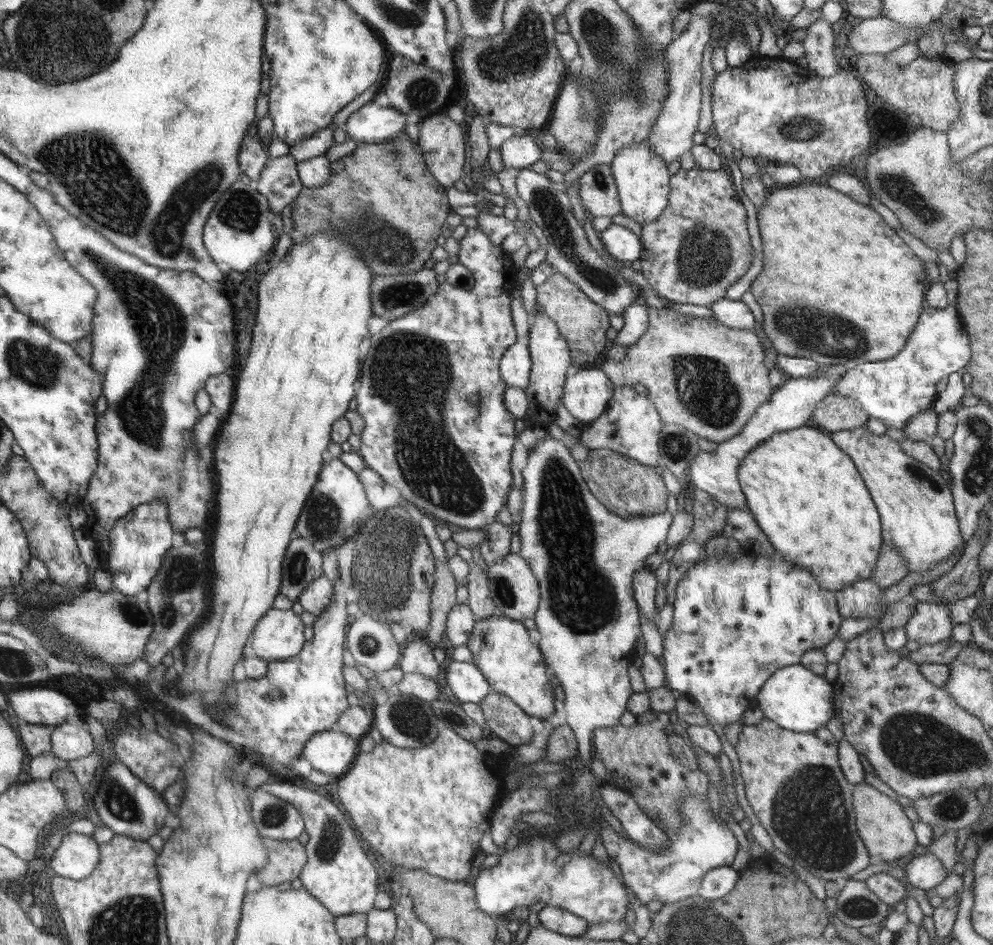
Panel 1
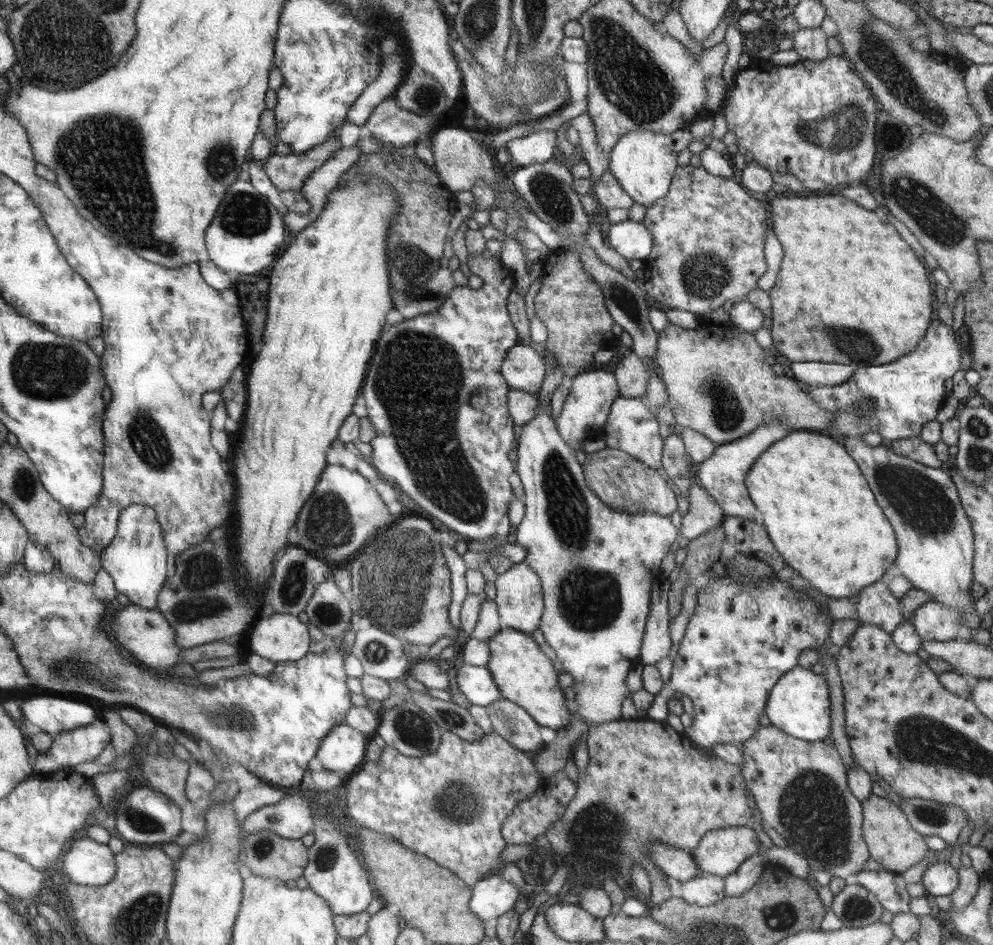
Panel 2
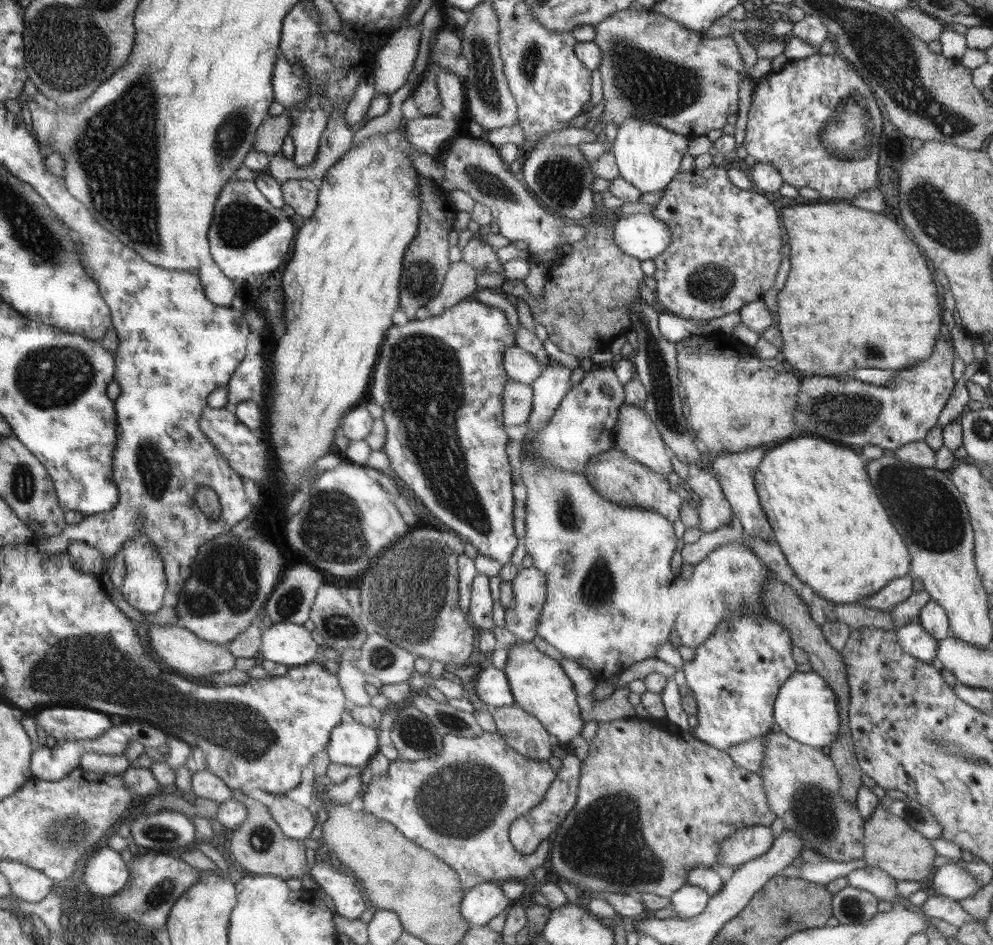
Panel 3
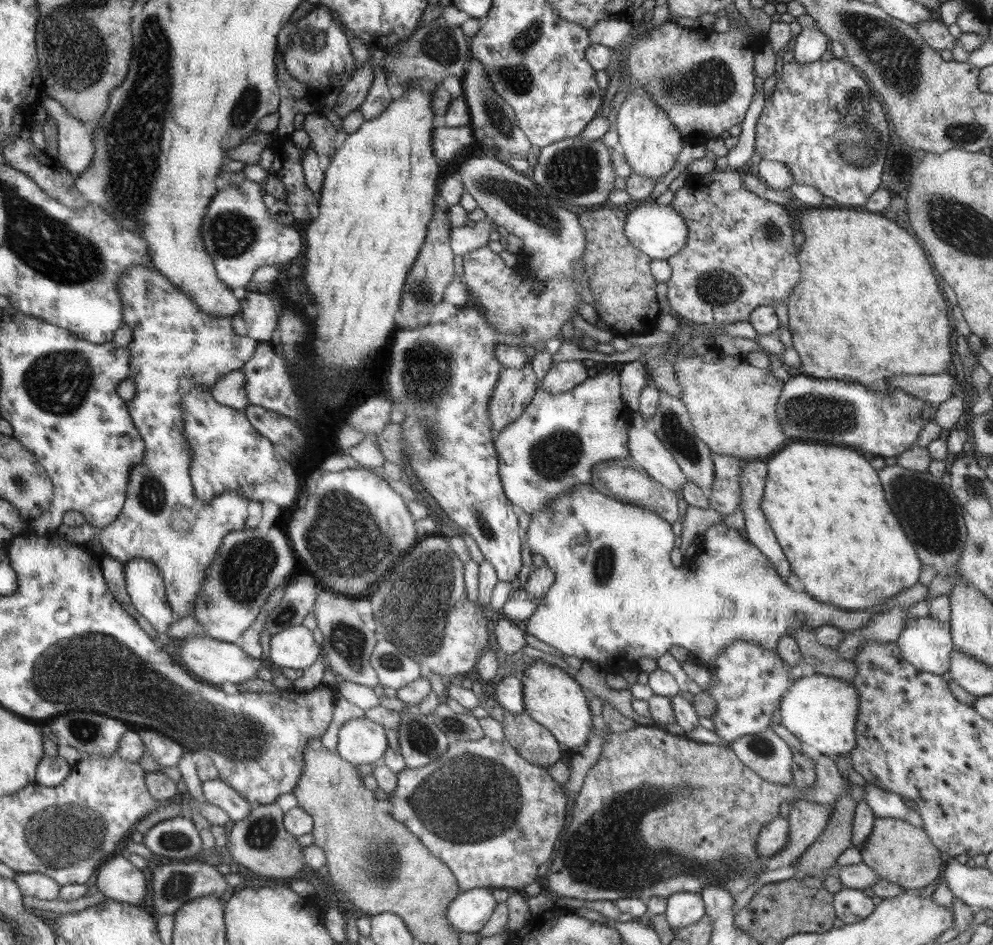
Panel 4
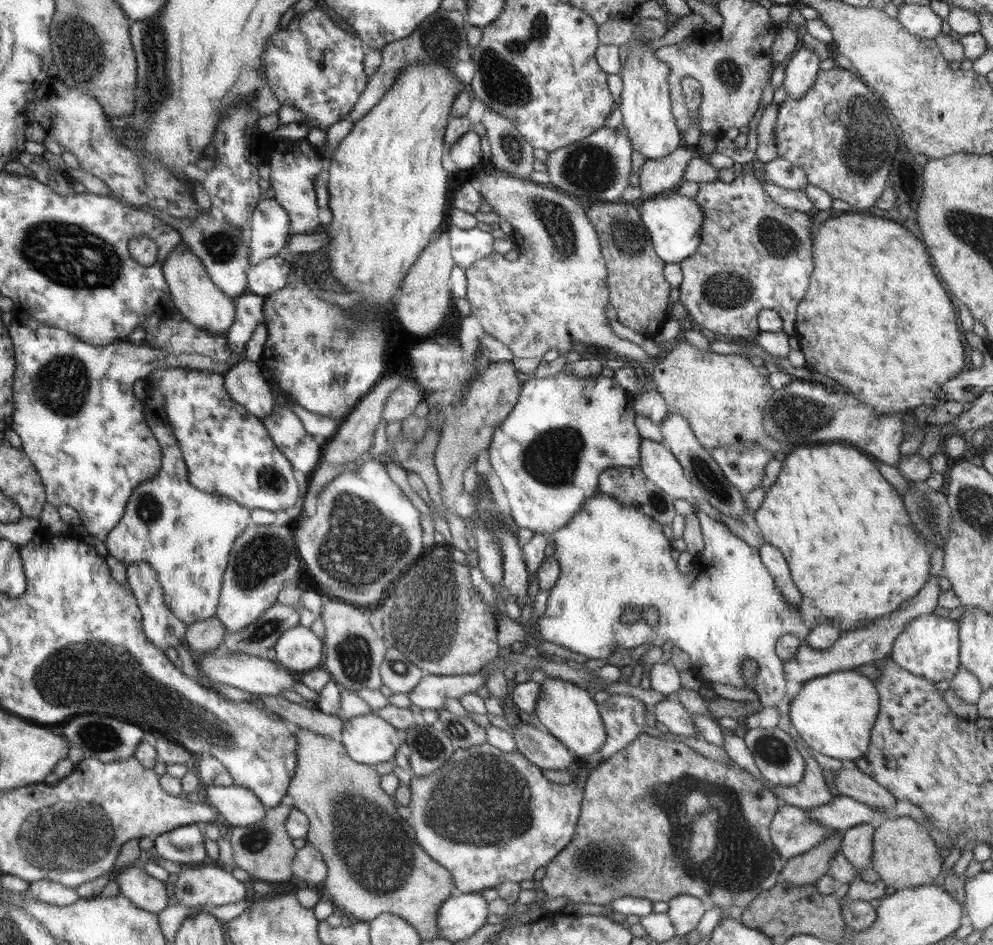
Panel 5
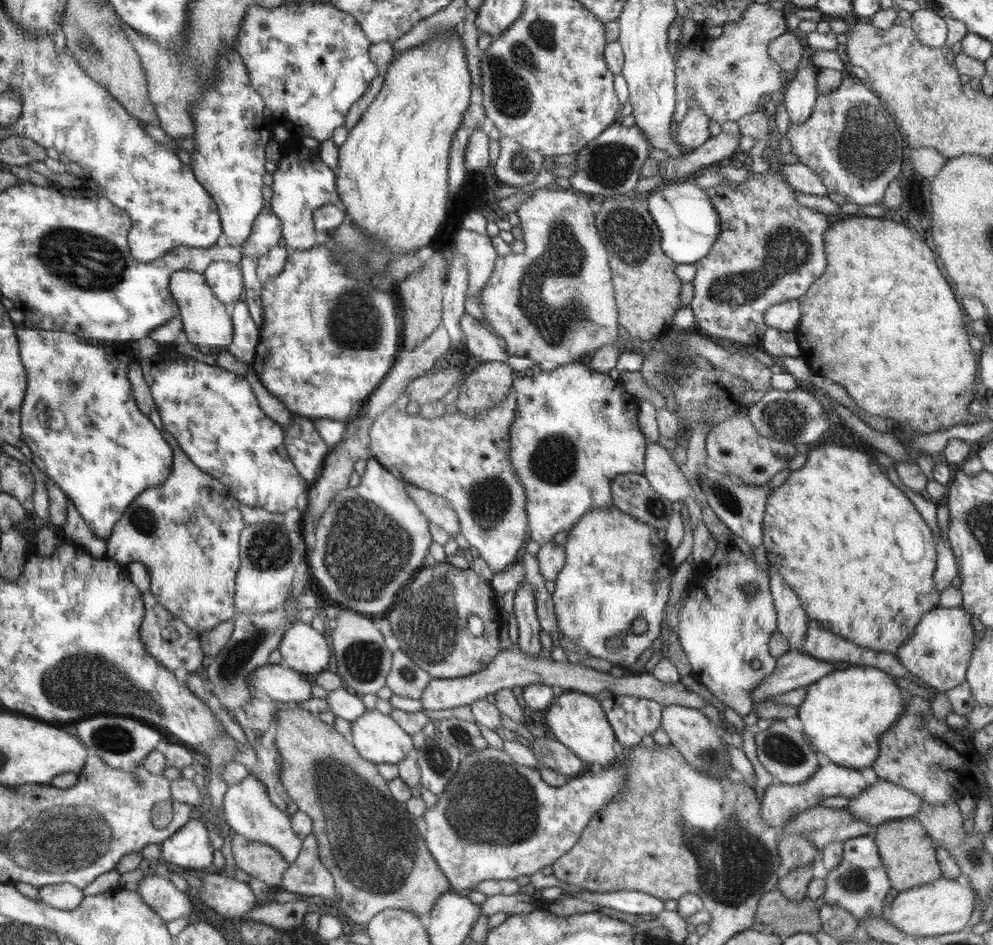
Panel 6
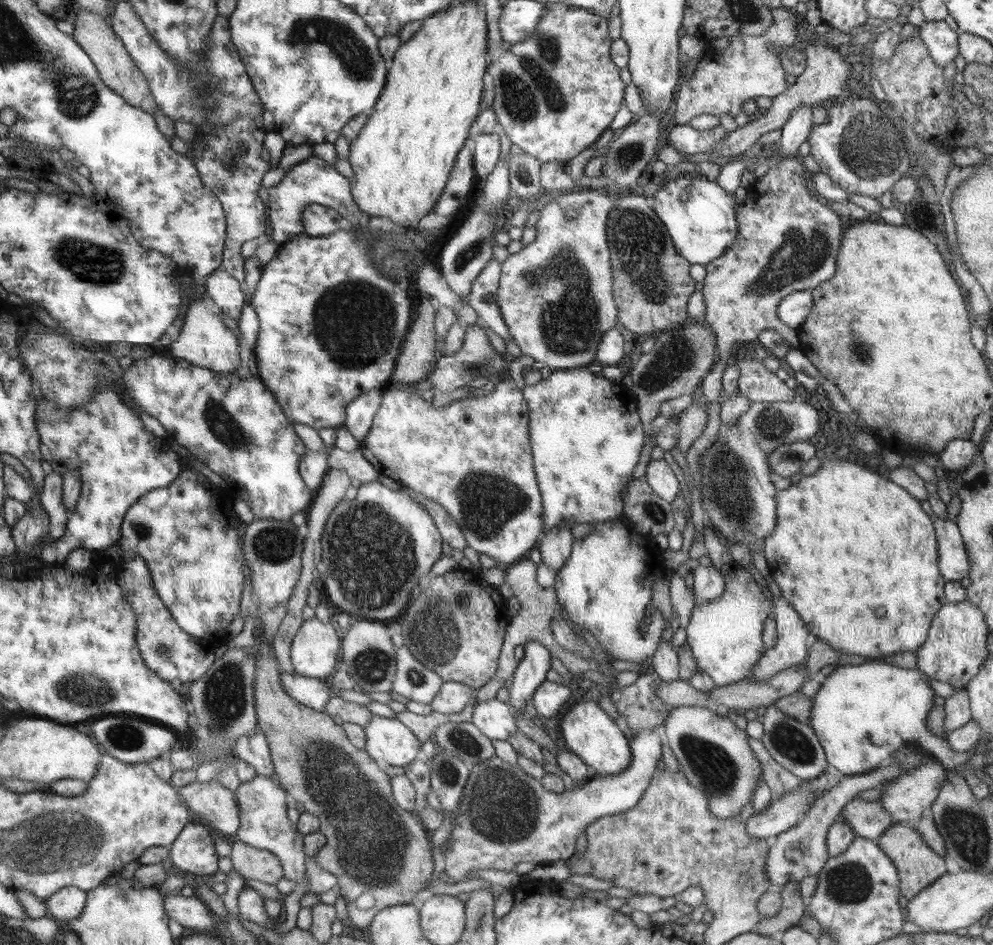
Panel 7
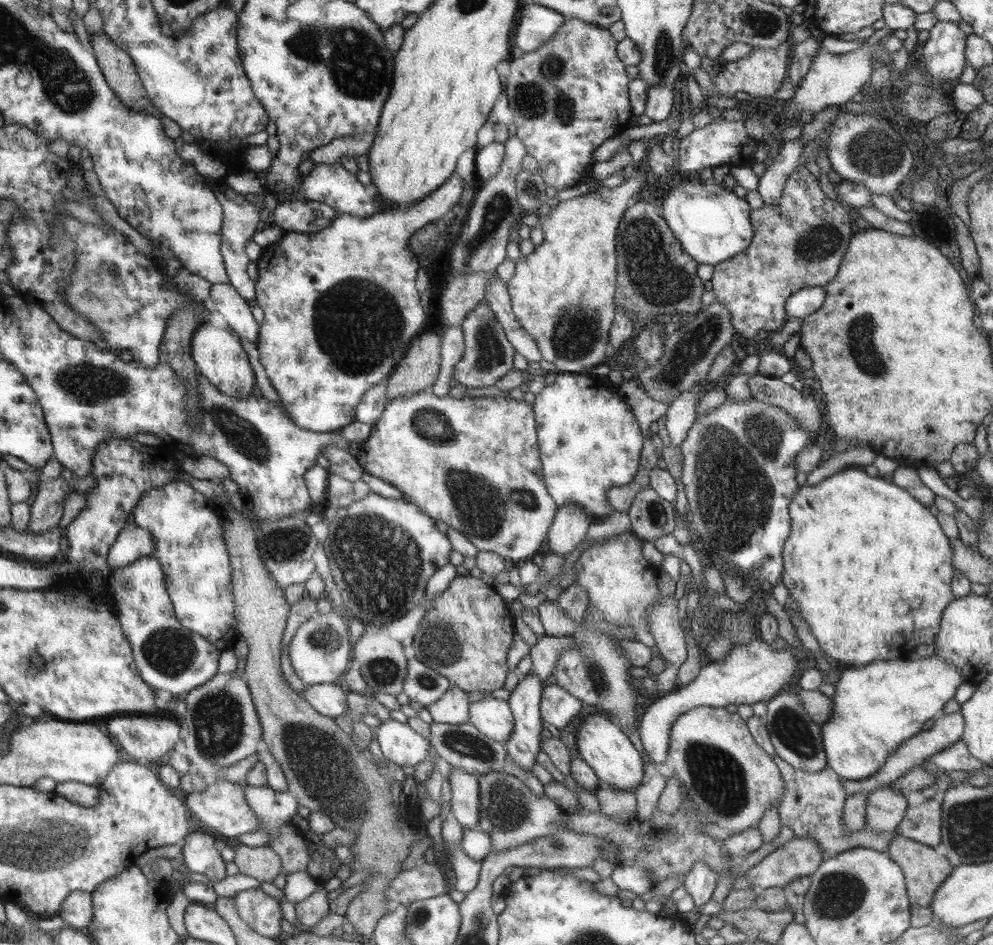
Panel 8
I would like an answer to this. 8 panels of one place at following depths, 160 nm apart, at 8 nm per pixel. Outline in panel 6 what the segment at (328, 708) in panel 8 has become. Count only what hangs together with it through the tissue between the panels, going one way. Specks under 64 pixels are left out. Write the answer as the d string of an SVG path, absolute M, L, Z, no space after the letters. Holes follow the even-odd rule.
M268 663L256 670L256 674L250 675L249 684L254 690L261 690L278 703L298 704L312 698L310 690L315 684L311 677L294 669Z

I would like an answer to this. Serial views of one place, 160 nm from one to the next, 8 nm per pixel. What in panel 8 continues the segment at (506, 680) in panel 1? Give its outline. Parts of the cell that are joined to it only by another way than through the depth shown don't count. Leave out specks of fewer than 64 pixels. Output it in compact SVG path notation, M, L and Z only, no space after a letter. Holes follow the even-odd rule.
M597 712L584 717L576 732L576 748L580 758L594 769L600 781L624 792L636 791L636 788L642 785L645 772L640 752L632 745L628 735L606 714Z

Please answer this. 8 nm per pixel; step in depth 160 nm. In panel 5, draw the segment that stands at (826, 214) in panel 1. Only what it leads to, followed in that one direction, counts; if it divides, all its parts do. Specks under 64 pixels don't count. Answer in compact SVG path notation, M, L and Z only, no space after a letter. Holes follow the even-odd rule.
M858 210L844 212L841 216L830 217L823 222L818 232L813 234L812 246L814 270L810 273L810 286L804 299L798 304L795 320L795 336L799 340L800 350L806 357L806 366L836 380L840 386L844 386L846 391L856 395L859 400L871 404L871 407L874 407L873 411L878 411L881 415L895 412L911 413L917 406L936 406L946 402L947 398L941 386L962 372L966 365L964 353L967 348L964 348L964 340L962 340L962 333L965 334L958 329L958 316L952 306L952 300L948 298L948 292L944 290L942 282L938 280L938 276L934 274L930 266L930 256L926 252L926 246L902 224L880 218L880 216L872 216L868 211Z

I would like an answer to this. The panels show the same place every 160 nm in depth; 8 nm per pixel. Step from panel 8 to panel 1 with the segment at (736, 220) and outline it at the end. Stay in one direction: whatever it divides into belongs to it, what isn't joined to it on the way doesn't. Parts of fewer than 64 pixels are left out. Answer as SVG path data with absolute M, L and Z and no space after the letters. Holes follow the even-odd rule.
M612 224L606 230L598 232L598 236L602 240L604 248L608 250L608 254L619 263L626 262L626 260L634 262L640 258L641 240L630 229Z

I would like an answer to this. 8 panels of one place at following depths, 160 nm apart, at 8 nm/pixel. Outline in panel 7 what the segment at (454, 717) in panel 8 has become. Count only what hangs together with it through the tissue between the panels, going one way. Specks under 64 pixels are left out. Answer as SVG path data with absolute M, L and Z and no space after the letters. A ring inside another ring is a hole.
M444 681L440 685L439 693L432 699L432 710L442 714L460 713L468 706L474 690L470 685L458 681Z

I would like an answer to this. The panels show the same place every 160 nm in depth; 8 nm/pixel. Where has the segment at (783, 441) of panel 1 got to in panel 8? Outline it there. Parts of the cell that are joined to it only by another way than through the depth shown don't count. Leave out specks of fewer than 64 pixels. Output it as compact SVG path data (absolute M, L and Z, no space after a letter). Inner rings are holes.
M850 466L847 469L839 470L814 486L802 485L790 500L789 515L791 531L782 547L784 573L781 576L781 582L789 590L788 599L795 602L799 614L809 624L812 634L817 638L822 653L832 663L836 665L838 662L844 662L844 664L848 664L844 667L861 667L877 660L908 658L909 654L920 644L935 642L942 613L946 606L955 599L951 589L951 580L955 571L951 560L953 557L951 540L946 536L936 515L928 506L918 502L906 489L900 488L896 483L890 483L877 476L870 476L866 471ZM930 572L932 572L932 578L930 578ZM902 602L910 602L908 610L904 610L906 606L902 606Z

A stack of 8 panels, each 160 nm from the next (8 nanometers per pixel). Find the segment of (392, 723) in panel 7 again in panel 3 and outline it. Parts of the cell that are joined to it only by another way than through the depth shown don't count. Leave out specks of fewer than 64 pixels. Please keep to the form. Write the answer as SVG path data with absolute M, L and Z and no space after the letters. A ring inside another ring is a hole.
M351 718L333 728L327 753L330 763L365 768L378 747L376 730Z

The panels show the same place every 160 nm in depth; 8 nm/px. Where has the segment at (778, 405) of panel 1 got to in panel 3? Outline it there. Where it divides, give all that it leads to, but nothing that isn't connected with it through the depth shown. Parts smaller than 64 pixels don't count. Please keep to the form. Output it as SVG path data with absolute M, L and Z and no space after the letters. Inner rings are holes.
M761 446L747 448L740 452L713 454L711 467L713 468L714 476L717 476L719 480L721 491L731 504L733 516L735 516L742 525L743 532L747 533L750 537L758 537L772 541L771 526L766 513L762 510L754 482L754 473L760 462L762 462L763 456L769 447L770 446Z

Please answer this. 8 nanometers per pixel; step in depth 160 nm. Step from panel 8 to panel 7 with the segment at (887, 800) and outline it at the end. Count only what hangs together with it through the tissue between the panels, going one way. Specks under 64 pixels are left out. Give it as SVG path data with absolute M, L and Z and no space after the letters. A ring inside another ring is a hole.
M856 798L842 808L839 816L848 823L856 837L874 842L894 824L888 812L884 811L884 804L880 805L878 800L865 802Z

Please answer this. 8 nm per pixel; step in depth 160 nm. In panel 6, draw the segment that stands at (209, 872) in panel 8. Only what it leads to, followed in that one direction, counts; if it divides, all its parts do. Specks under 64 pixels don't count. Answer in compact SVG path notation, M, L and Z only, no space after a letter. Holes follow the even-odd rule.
M200 819L189 820L185 827L161 844L162 856L179 872L193 868L204 870L212 866L212 852L208 830Z

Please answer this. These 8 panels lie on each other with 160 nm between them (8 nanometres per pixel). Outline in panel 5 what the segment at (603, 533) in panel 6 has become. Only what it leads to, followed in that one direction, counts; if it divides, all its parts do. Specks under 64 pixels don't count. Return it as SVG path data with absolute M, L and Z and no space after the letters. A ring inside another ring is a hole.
M602 492L593 496L591 499L586 500L582 505L582 508L575 514L574 518L570 519L570 522L564 527L555 530L554 532L534 533L529 542L526 542L522 546L522 552L524 557L524 564L528 568L529 573L536 573L539 565L542 564L544 559L544 550L549 544L553 544L554 557L558 560L561 576L558 577L556 584L549 589L547 598L547 607L544 614L535 620L537 625L537 632L540 632L540 640L547 640L548 642L554 642L558 646L562 646L565 650L571 650L572 652L578 652L578 654L584 654L588 659L590 658L608 658L612 656L612 653L618 648L636 648L637 646L644 646L645 644L652 644L652 646L661 646L670 640L675 647L680 648L692 658L692 669L695 675L703 682L712 682L727 684L735 687L752 688L754 692L759 694L759 701L766 707L776 707L781 714L780 727L787 733L793 730L792 723L789 719L789 704L790 698L786 695L786 677L784 674L784 663L775 651L777 640L784 635L792 635L804 640L811 628L806 626L804 621L804 614L800 609L797 610L786 599L785 596L778 590L775 585L773 576L764 567L761 562L760 555L758 554L759 548L750 546L745 540L742 540L739 536L736 536L727 525L722 521L714 520L710 516L699 508L695 508L696 516L699 518L701 533L704 541L704 550L701 550L695 556L693 566L695 569L688 574L682 574L677 568L677 562L670 555L670 551L673 549L670 544L670 539L664 535L662 531L663 524L656 522L653 518L650 518L647 514L640 512L636 507L631 507L618 502L615 498L608 496ZM652 606L652 609L658 615L658 626L650 626L642 618L642 610ZM746 659L756 660L759 664L757 675L751 678L751 680L745 680L741 675L741 662Z

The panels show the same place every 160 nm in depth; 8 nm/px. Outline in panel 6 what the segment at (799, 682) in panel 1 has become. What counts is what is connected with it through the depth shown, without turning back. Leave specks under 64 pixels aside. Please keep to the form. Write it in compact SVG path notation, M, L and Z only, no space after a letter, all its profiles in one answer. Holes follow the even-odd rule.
M856 665L836 669L807 686L804 701L797 706L802 731L810 745L826 754L831 763L844 768L872 767L879 753L880 735L903 713L908 692L900 689L890 674L880 668Z

